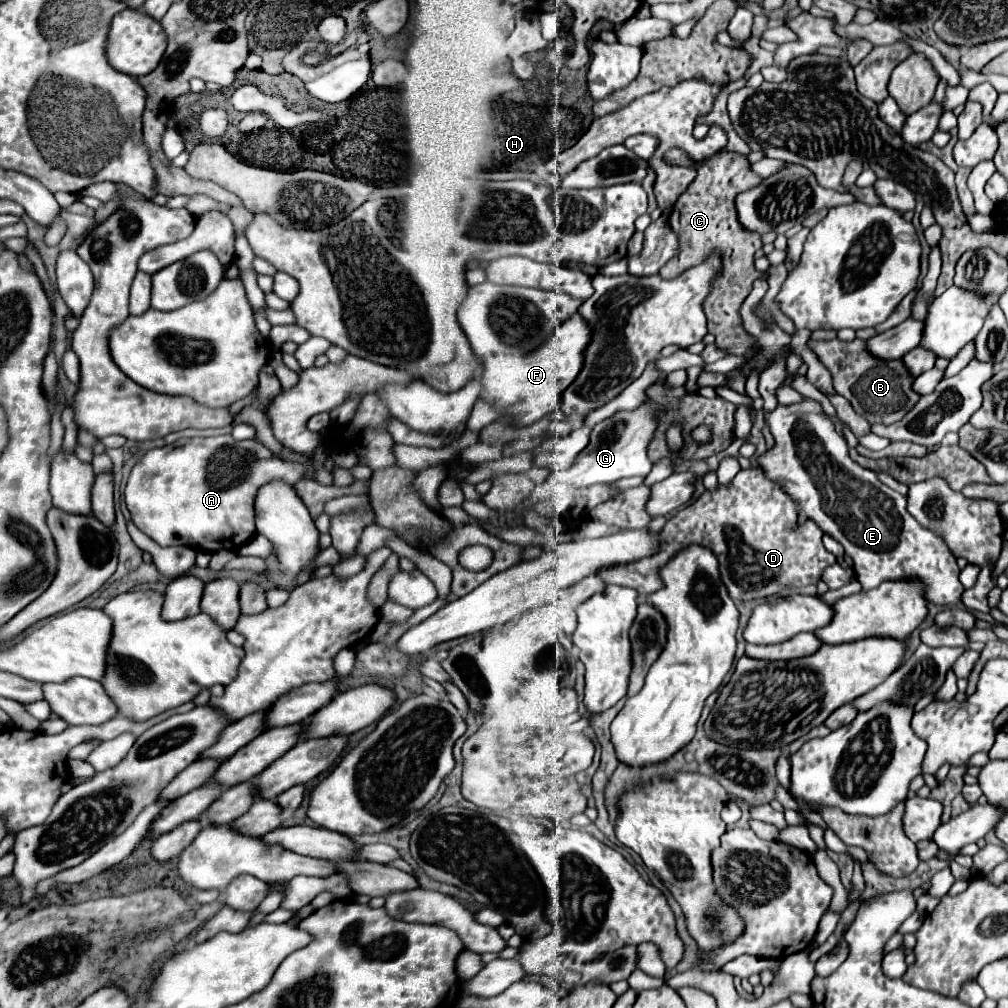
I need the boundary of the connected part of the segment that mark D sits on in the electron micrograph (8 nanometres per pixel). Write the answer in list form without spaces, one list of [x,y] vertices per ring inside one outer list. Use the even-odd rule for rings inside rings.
[[[760,465],[742,469],[728,485],[718,483],[716,491],[704,491],[694,503],[670,517],[658,535],[662,547],[658,547],[654,555],[632,563],[610,565],[600,569],[598,577],[604,583],[636,589],[640,595],[654,593],[662,587],[658,569],[678,549],[698,543],[716,553],[722,581],[734,601],[768,597],[784,587],[816,585],[822,579],[824,569],[836,563],[836,557],[824,549],[824,533],[812,519],[806,519],[804,525],[796,523],[798,509],[796,501],[782,491],[776,481],[770,481]]]

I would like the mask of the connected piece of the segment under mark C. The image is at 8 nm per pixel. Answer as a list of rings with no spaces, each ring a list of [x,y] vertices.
[[[670,149],[664,155],[664,161],[670,165],[694,165],[696,179],[694,183],[680,195],[670,215],[670,227],[678,235],[678,255],[672,257],[662,269],[660,275],[664,279],[676,279],[686,269],[704,263],[710,253],[720,255],[720,273],[716,273],[712,281],[712,291],[704,299],[704,313],[708,319],[708,331],[716,337],[716,347],[728,355],[746,355],[754,345],[756,339],[742,327],[740,319],[740,305],[752,291],[752,283],[756,279],[768,279],[768,271],[756,271],[754,267],[754,253],[762,247],[760,235],[748,231],[738,221],[736,213],[736,195],[752,189],[754,185],[762,183],[762,177],[750,173],[750,161],[746,155],[738,155],[734,151],[718,151],[704,161],[690,161],[688,153],[682,149]]]

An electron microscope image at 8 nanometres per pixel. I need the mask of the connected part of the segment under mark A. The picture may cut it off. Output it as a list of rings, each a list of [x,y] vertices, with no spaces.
[[[232,435],[194,437],[148,451],[140,463],[134,465],[126,483],[124,499],[132,523],[162,547],[188,545],[210,553],[220,549],[236,551],[254,535],[254,499],[258,489],[272,481],[284,481],[292,485],[302,477],[304,469],[300,465],[274,459],[272,451],[258,439],[236,441]]]

